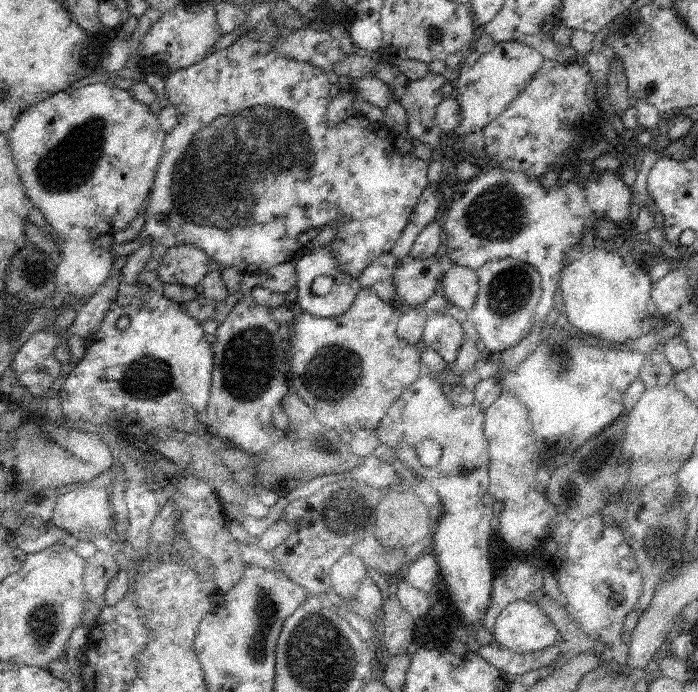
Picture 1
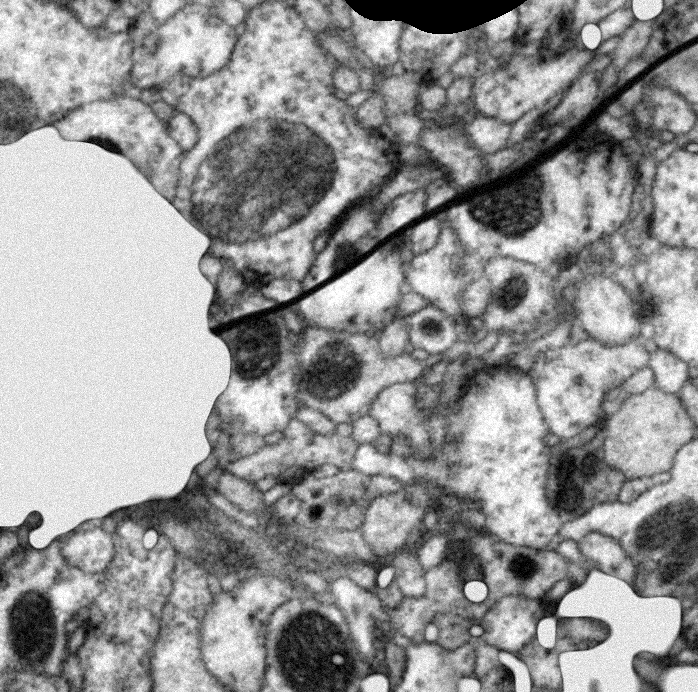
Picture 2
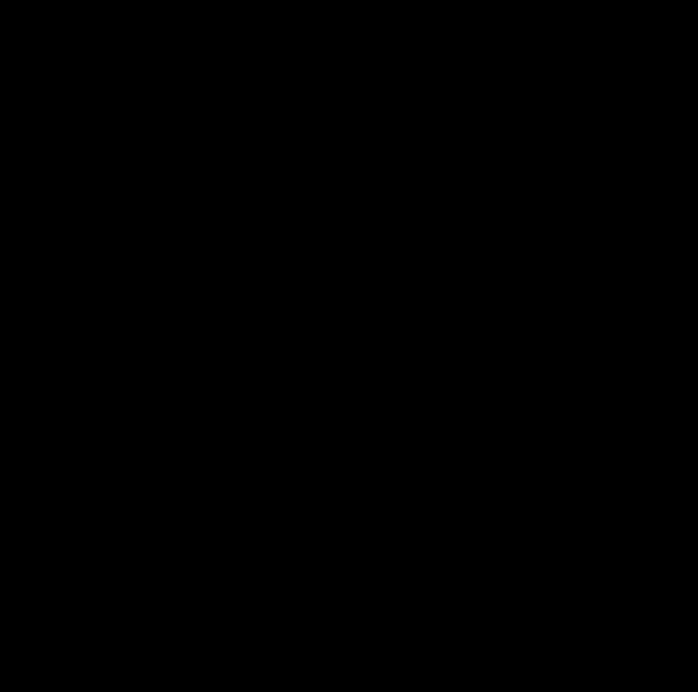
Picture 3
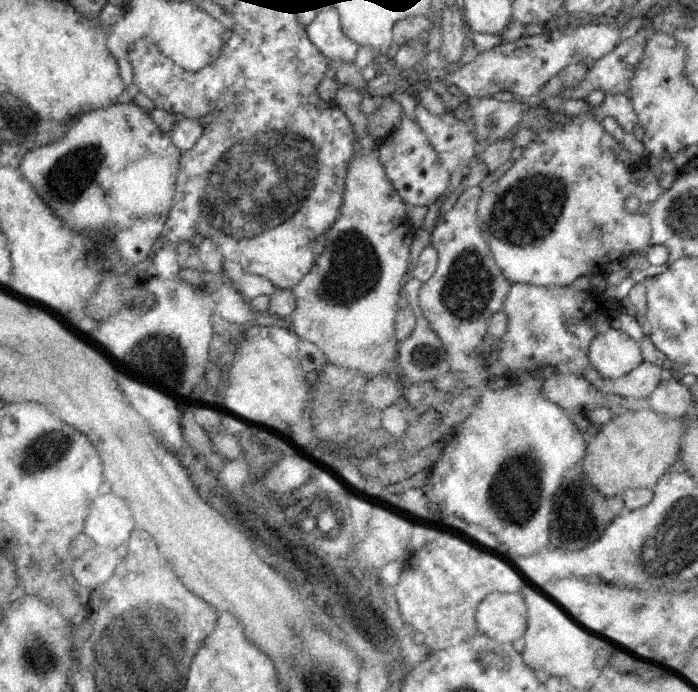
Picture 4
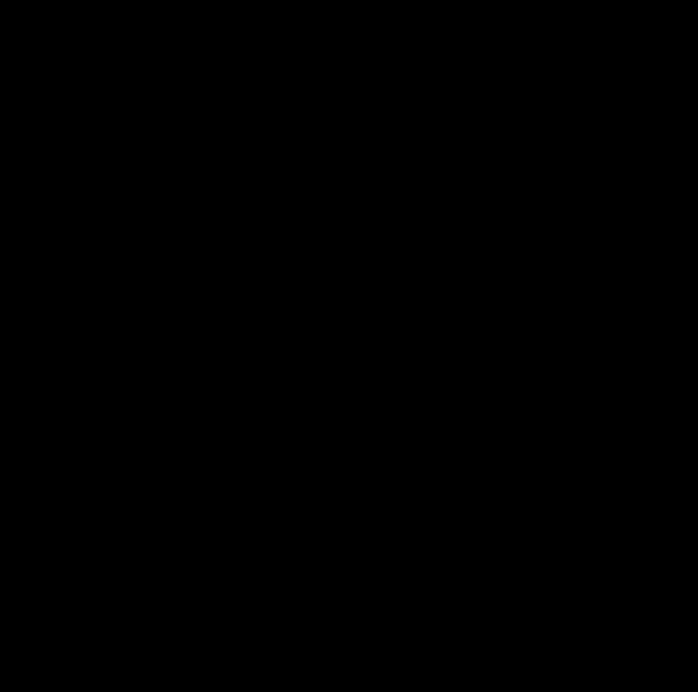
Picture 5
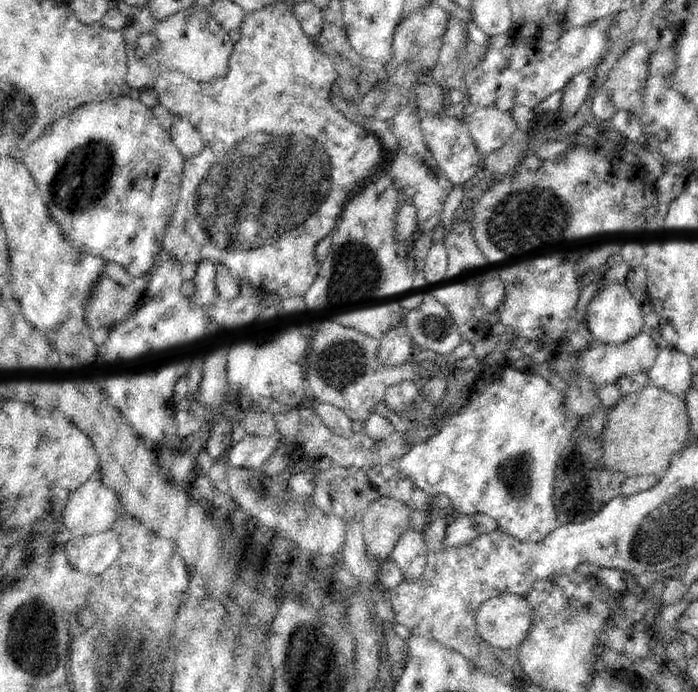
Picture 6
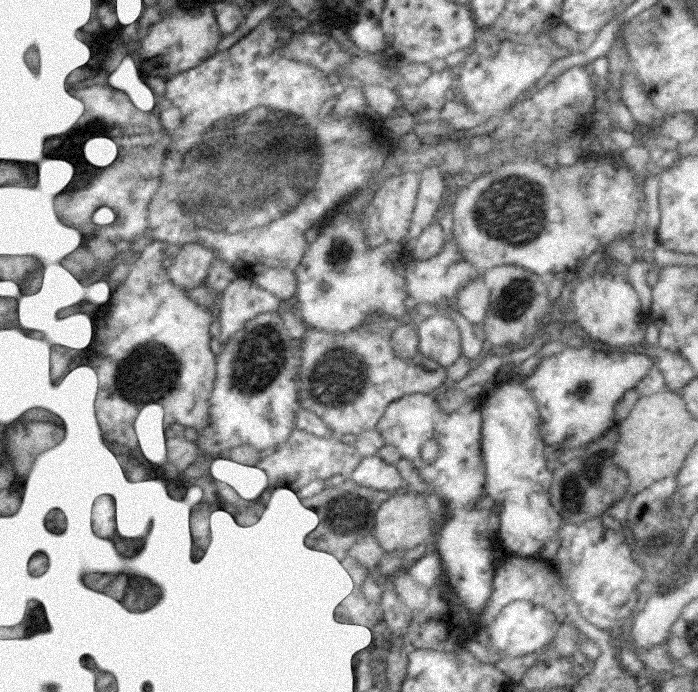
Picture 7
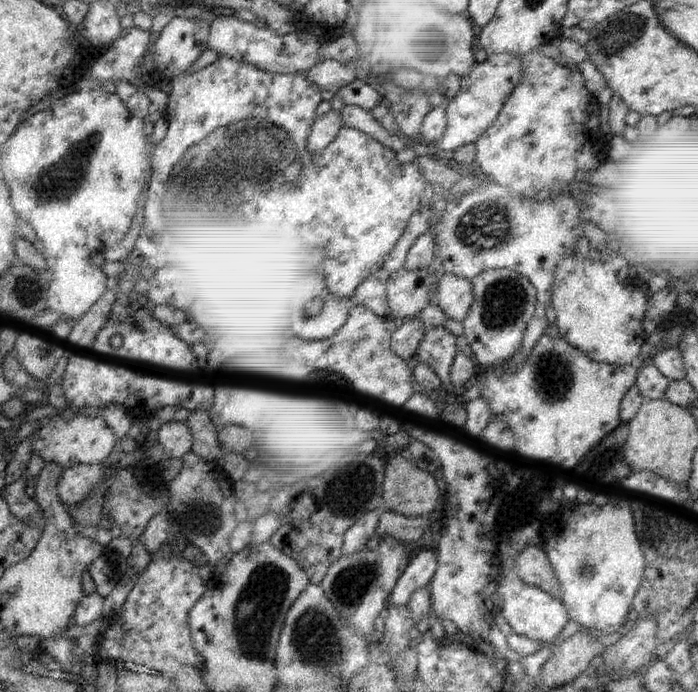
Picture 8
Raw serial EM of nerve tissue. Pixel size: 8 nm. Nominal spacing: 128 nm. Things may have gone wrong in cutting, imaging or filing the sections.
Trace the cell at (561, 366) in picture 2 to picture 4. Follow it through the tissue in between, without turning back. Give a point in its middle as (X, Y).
(642, 382)

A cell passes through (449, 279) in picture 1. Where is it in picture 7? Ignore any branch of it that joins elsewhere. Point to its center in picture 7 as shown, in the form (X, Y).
(474, 300)

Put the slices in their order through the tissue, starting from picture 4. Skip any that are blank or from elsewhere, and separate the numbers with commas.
4, 6, 2, 7, 1, 8

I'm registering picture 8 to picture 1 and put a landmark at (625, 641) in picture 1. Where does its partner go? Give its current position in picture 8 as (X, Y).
(630, 626)

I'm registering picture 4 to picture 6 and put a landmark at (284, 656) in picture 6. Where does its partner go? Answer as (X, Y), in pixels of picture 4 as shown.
(292, 655)

